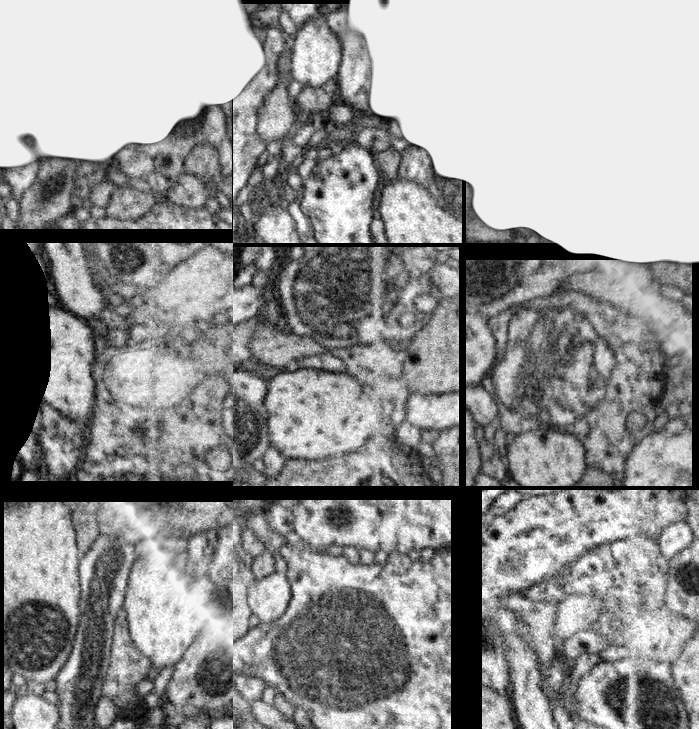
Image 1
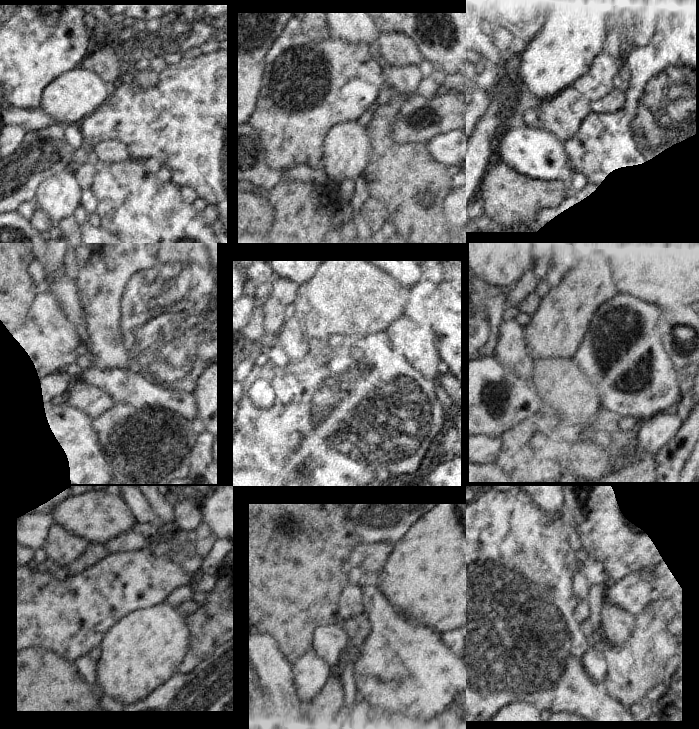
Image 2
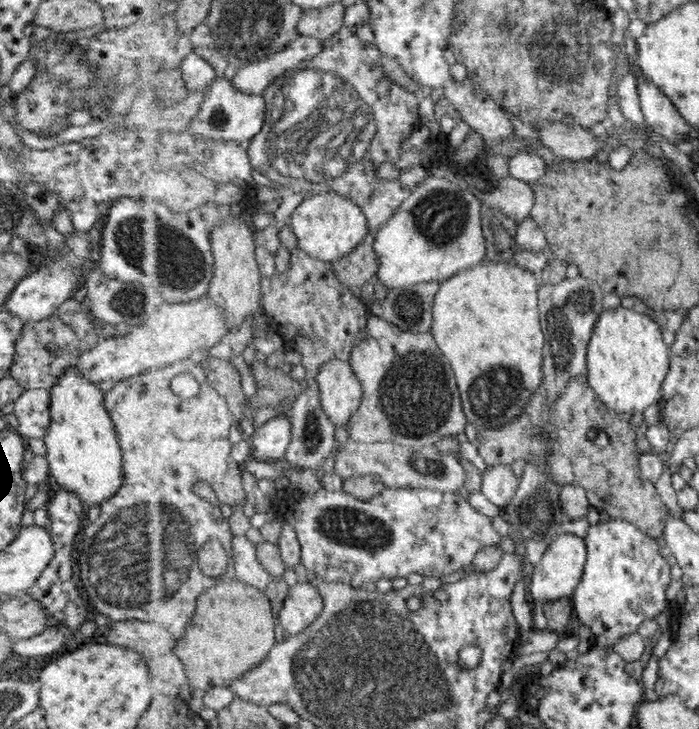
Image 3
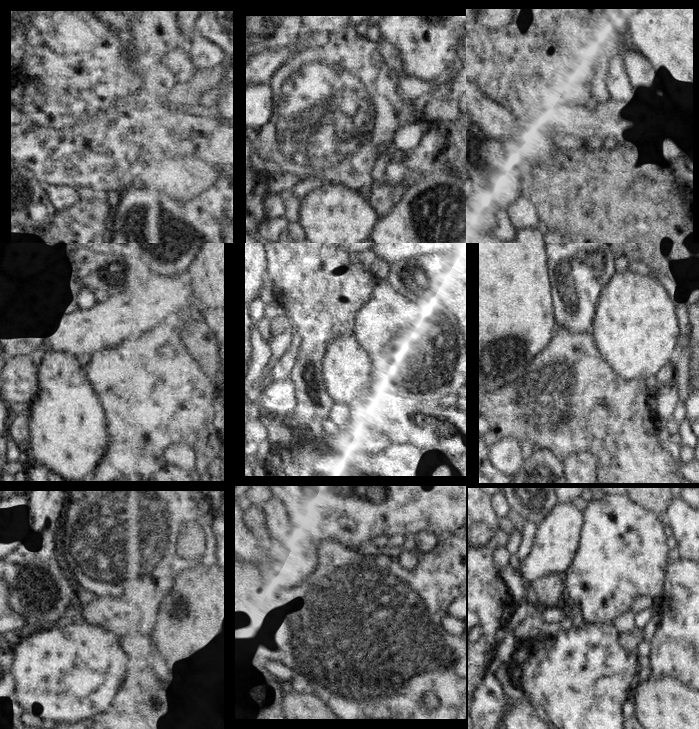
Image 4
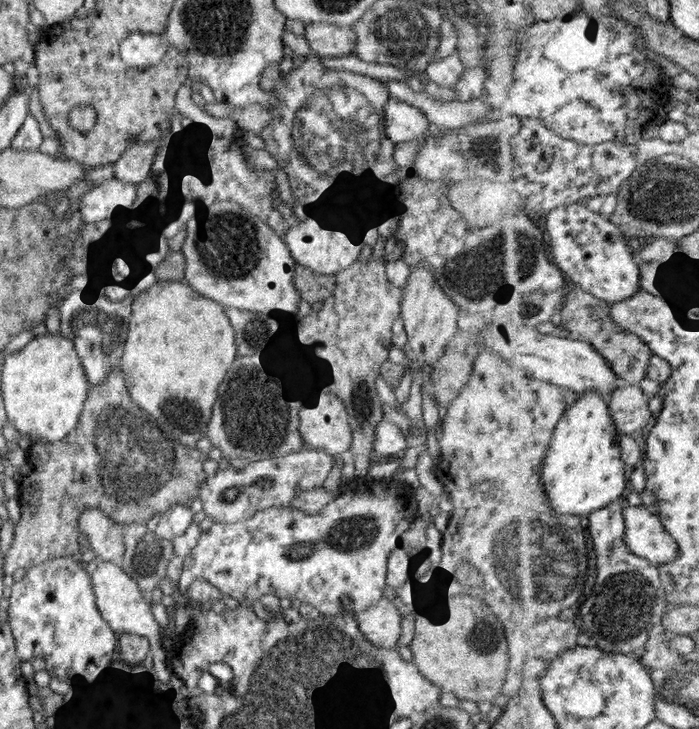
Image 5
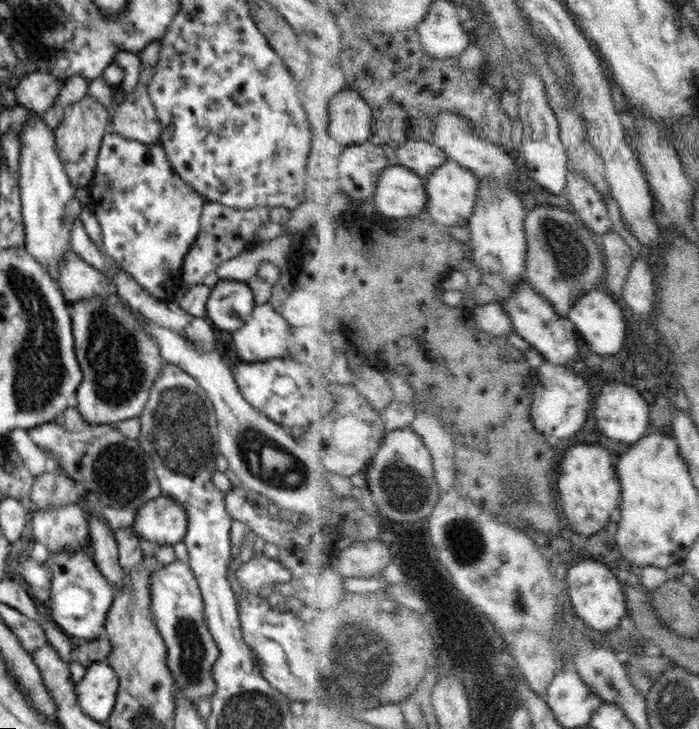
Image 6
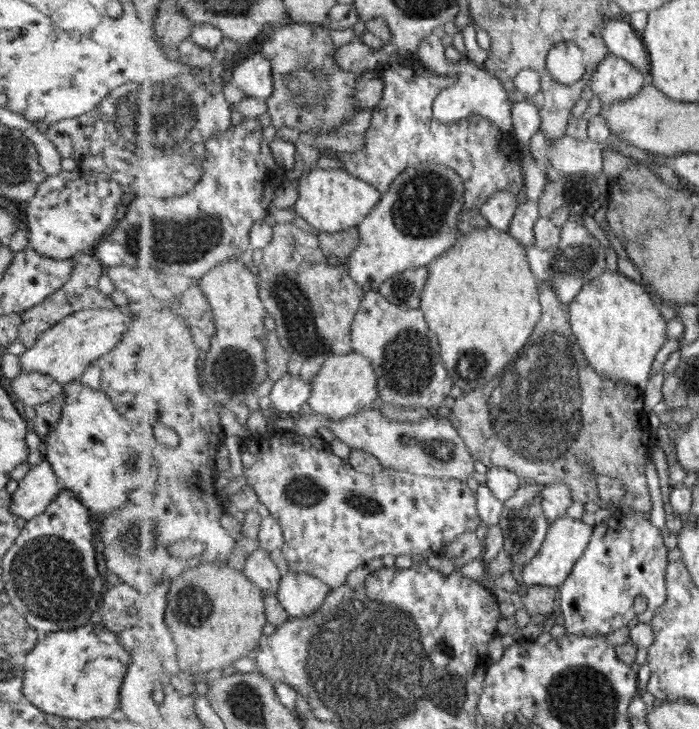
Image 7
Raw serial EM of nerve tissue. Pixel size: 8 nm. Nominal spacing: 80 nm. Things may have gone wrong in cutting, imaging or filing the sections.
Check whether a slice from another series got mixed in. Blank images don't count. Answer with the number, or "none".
6

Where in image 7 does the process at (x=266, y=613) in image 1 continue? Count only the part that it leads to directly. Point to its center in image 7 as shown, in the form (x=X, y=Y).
(x=301, y=594)

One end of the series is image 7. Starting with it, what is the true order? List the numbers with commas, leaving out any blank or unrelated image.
7, 5, 4, 3, 2, 1

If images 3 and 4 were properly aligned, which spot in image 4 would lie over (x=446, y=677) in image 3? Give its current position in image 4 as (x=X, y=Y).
(x=439, y=634)

